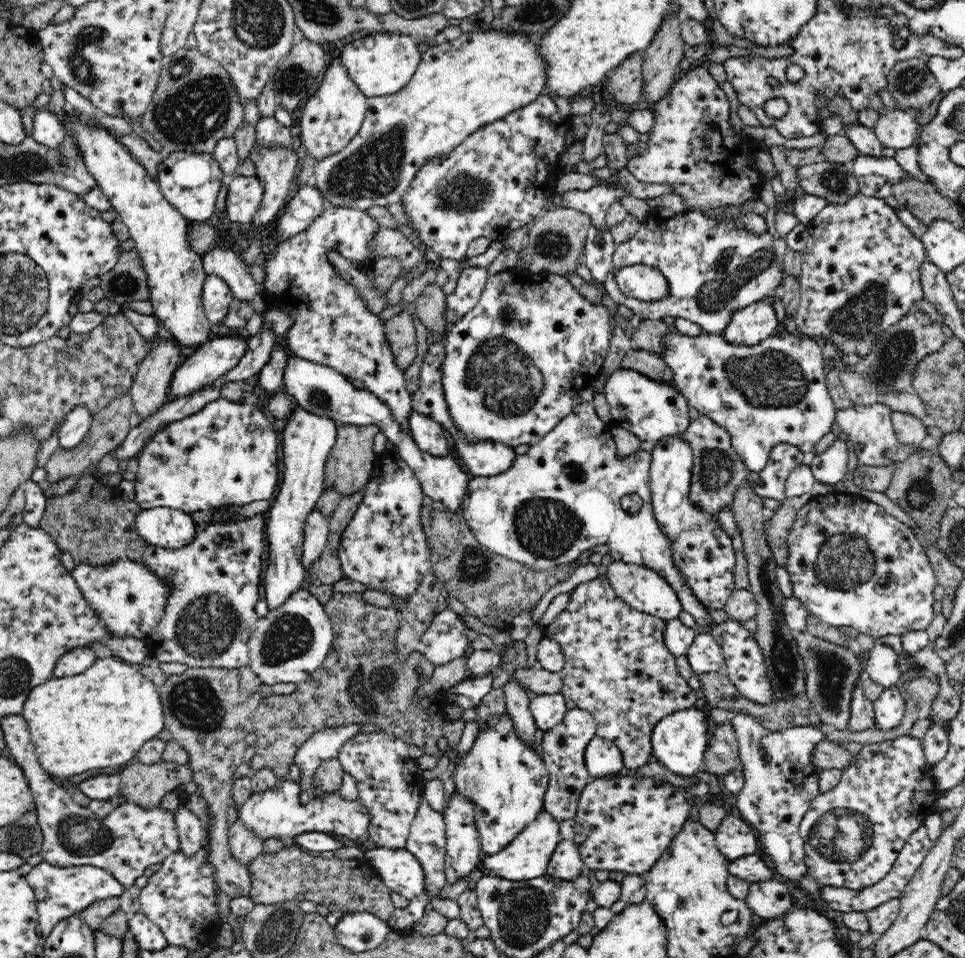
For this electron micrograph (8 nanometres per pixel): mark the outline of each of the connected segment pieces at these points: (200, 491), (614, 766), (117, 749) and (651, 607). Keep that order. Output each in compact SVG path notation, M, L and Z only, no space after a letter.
M217 399L200 412L168 423L141 448L135 478L135 502L141 509L168 507L185 513L220 506L244 506L275 496L280 484L280 432L272 432L256 405Z
M598 736L590 740L584 758L586 768L592 778L614 776L621 773L624 767L620 749Z
M114 656L97 659L78 676L52 678L33 688L26 697L21 715L30 726L29 732L42 768L60 778L78 776L96 768L124 766L138 754L146 740L157 738L165 728L162 701L156 685L147 680L136 666Z
M614 560L607 566L607 577L617 596L620 596L626 604L639 612L670 621L679 618L683 611L673 586L650 568L633 563L621 564Z

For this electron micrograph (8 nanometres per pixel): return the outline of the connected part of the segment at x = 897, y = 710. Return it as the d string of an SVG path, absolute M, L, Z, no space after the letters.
M898 688L884 689L873 702L876 731L888 731L898 728L905 715L906 701Z

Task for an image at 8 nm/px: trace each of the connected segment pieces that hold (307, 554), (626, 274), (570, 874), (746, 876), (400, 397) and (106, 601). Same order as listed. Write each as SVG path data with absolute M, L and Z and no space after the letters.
M314 508L304 524L302 562L306 570L315 560L318 560L319 556L322 556L322 551L328 542L328 533L328 518Z
M642 264L616 270L614 280L630 300L652 302L652 300L662 300L670 294L670 285L664 274L658 269Z
M563 839L556 845L550 857L546 873L555 876L557 880L570 880L586 873L585 864L572 840Z
M760 852L729 860L727 869L729 874L748 882L766 882L766 880L778 880L778 875L772 868L769 868L760 857Z
M328 205L320 213L314 222L298 234L287 238L280 243L270 260L264 260L266 277L260 294L266 298L268 310L284 309L294 317L294 326L286 330L282 336L286 342L286 349L290 354L334 368L350 379L358 379L364 382L366 390L378 396L386 407L390 408L396 422L408 432L410 423L410 414L412 414L411 395L406 389L406 380L404 371L396 366L394 355L390 350L384 334L384 320L378 317L378 314L372 314L366 308L365 302L360 298L357 288L348 284L332 267L328 261L328 252L336 250L340 252L343 258L352 262L356 267L362 267L361 270L370 272L373 262L370 260L371 240L374 238L379 224L368 213L350 207Z
M120 559L107 565L80 563L71 570L89 606L99 614L113 636L147 641L164 616L170 586L162 582L142 560Z

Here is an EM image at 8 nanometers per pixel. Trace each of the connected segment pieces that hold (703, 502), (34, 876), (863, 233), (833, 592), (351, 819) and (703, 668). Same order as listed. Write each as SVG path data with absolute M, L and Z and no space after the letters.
M700 414L692 420L688 428L680 435L690 446L693 452L692 478L690 482L690 501L718 519L717 513L723 508L731 508L735 490L748 481L749 470L740 460L738 453L731 443L731 436L719 424L706 415Z
M43 861L33 866L25 878L35 893L39 914L37 935L41 940L45 940L60 920L76 917L78 912L82 912L96 900L119 897L125 891L125 887L106 869L92 865L60 867Z
M859 192L844 204L824 206L807 224L810 237L801 252L804 258L799 279L800 304L796 310L795 334L811 338L828 338L845 353L867 355L874 339L904 315L915 312L914 304L923 299L920 266L926 260L926 250L921 239L916 238L899 221L895 209L884 199Z
M833 491L811 497L798 511L788 538L785 569L789 572L794 597L829 626L854 628L873 637L901 635L914 630L928 630L934 620L933 598L937 584L925 546L914 529L884 511L880 505L859 494Z
M277 779L272 788L266 792L252 793L250 798L239 808L239 820L258 838L278 838L282 842L290 843L292 838L305 832L324 832L330 835L346 836L350 840L357 840L366 834L370 824L369 810L361 800L344 800L335 792L313 793L309 803L300 803L301 788L291 779Z
M706 632L696 636L686 656L695 675L722 672L726 668L722 647Z

